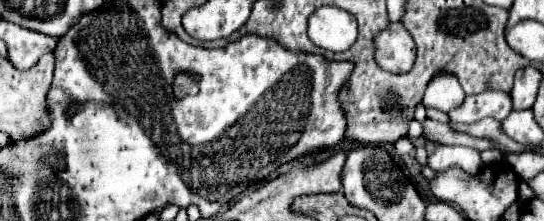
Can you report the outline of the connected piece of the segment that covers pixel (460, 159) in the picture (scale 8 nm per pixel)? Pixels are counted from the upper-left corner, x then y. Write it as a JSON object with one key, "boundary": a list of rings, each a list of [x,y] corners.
{"boundary":[[[437,145],[435,151],[429,155],[427,165],[435,171],[447,171],[451,167],[459,167],[467,171],[467,175],[479,175],[479,171],[485,167],[475,149],[449,147],[449,145]]]}

